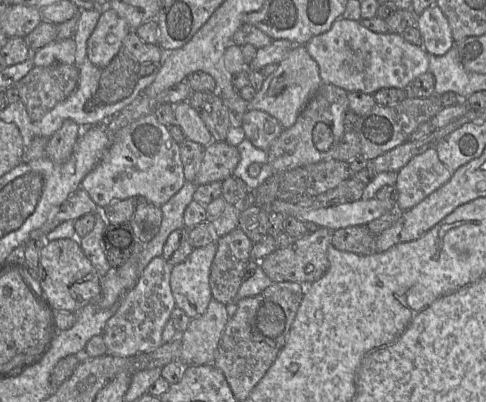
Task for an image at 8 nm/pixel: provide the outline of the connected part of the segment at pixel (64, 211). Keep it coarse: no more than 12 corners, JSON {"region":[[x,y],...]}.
{"region":[[80,187],[68,196],[30,238],[44,238],[62,222],[97,211]]}

